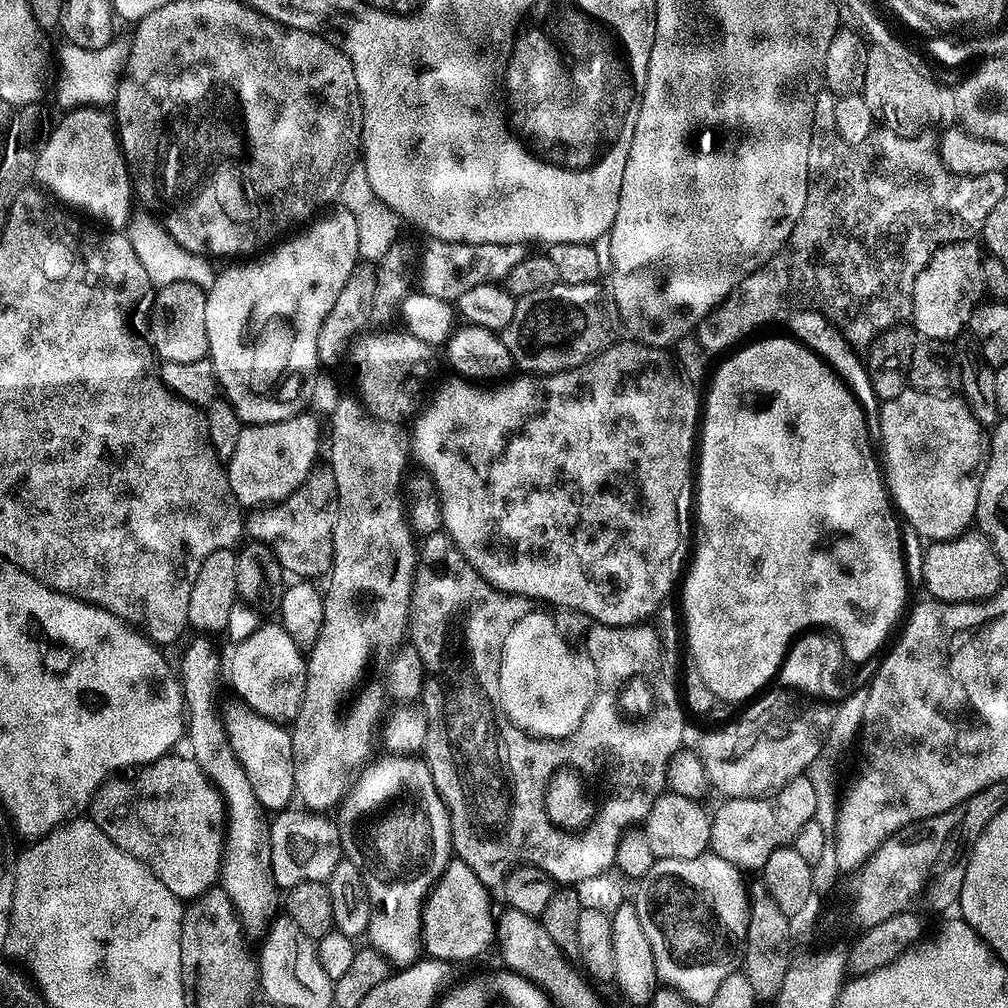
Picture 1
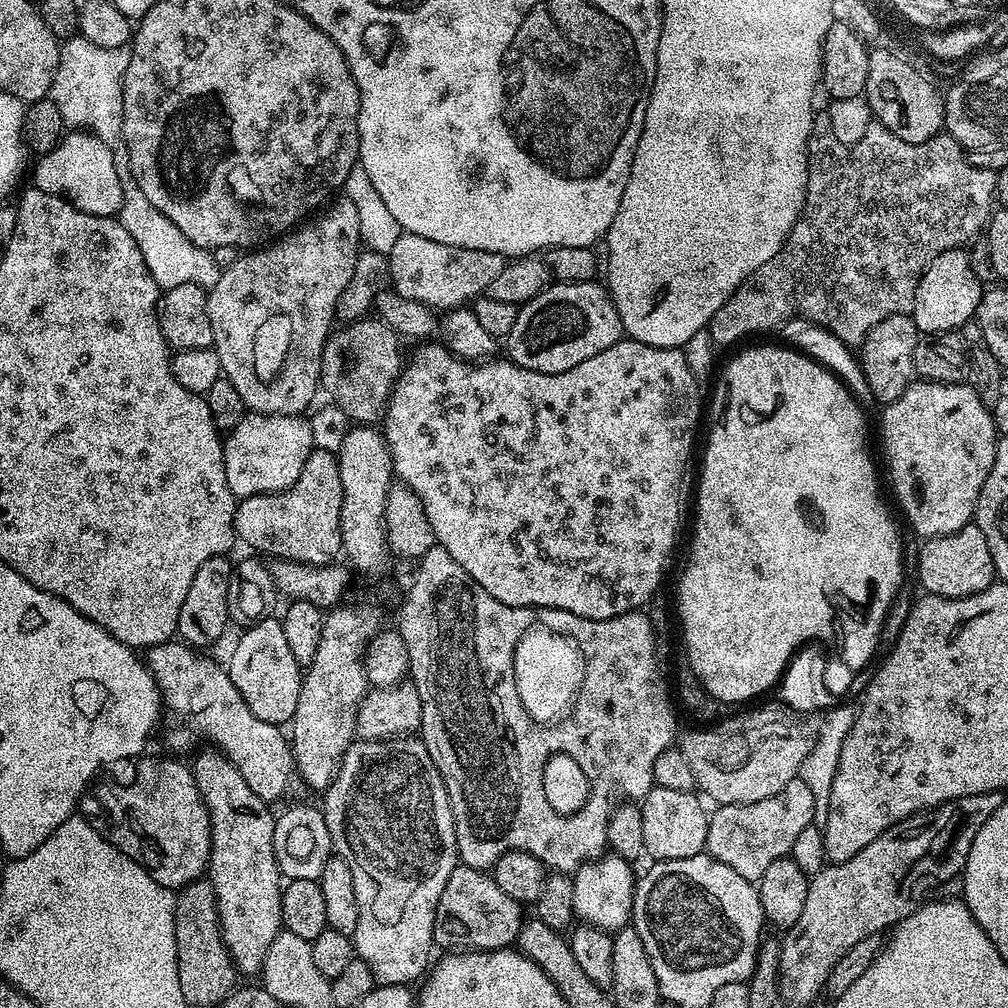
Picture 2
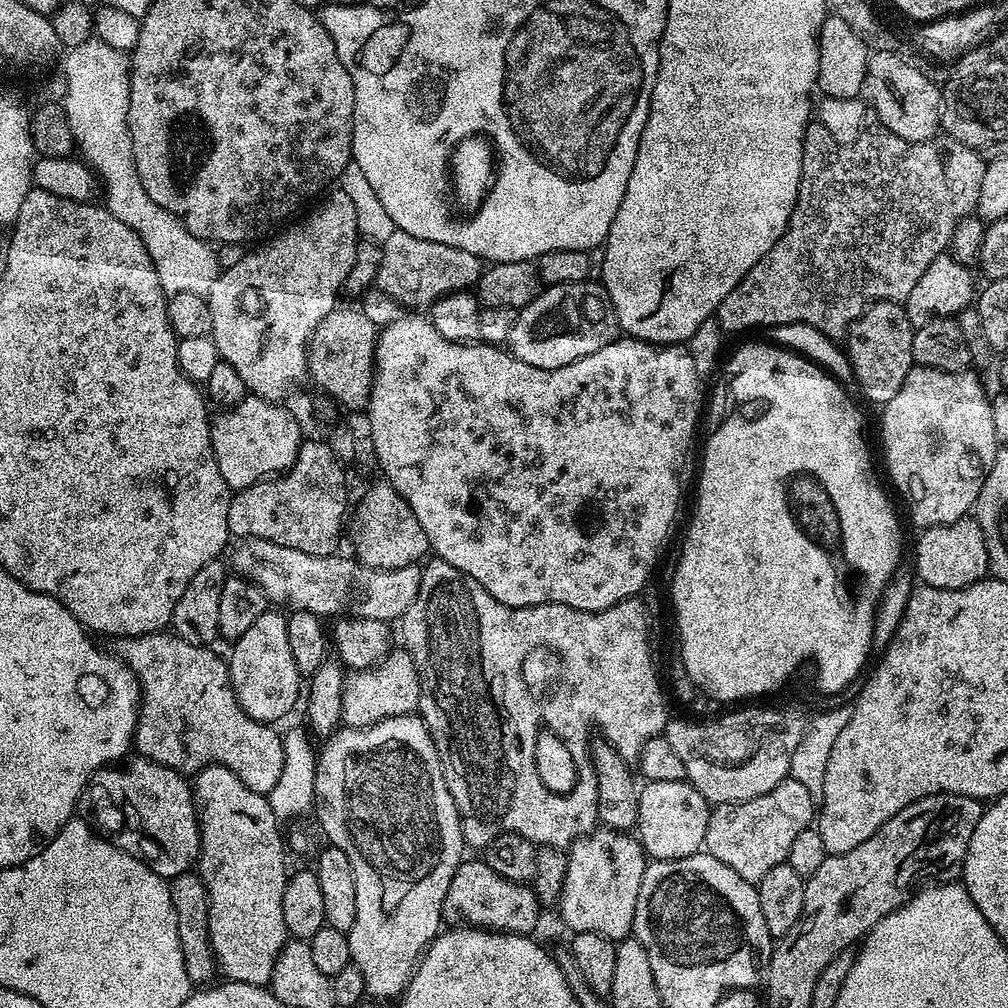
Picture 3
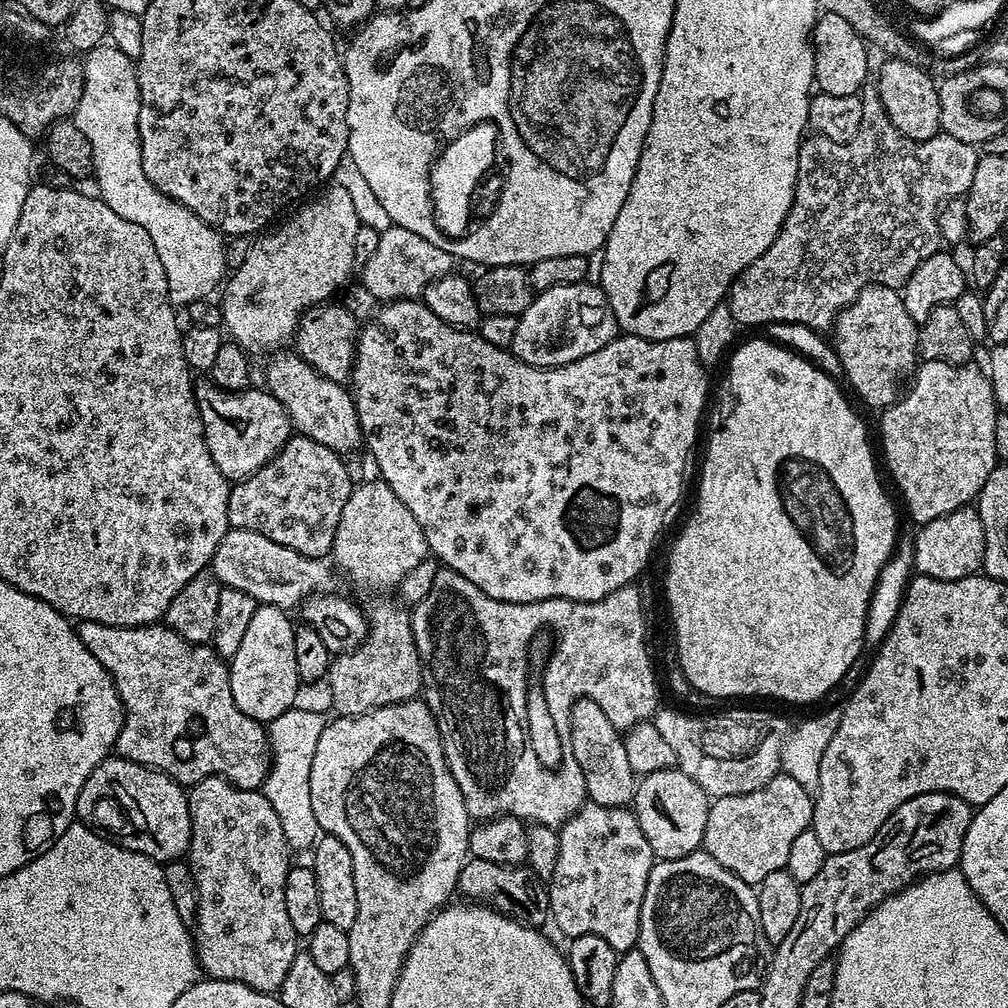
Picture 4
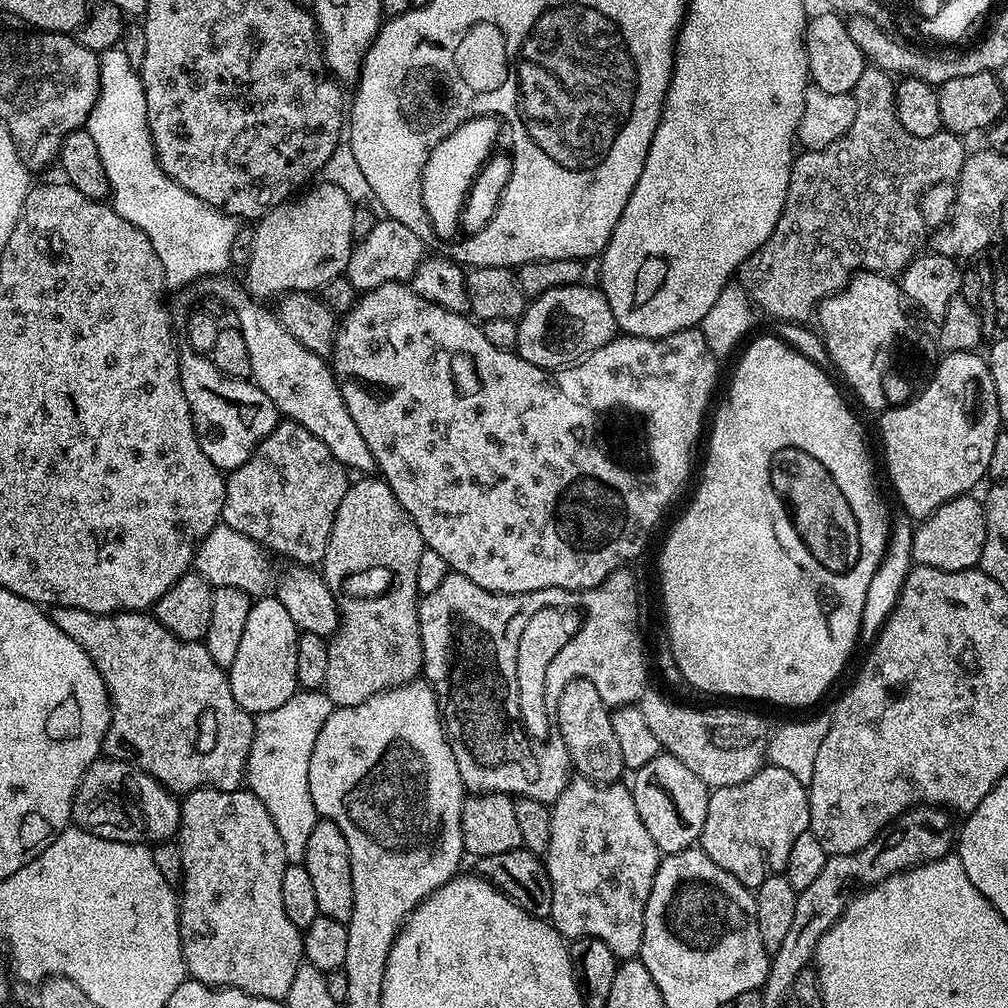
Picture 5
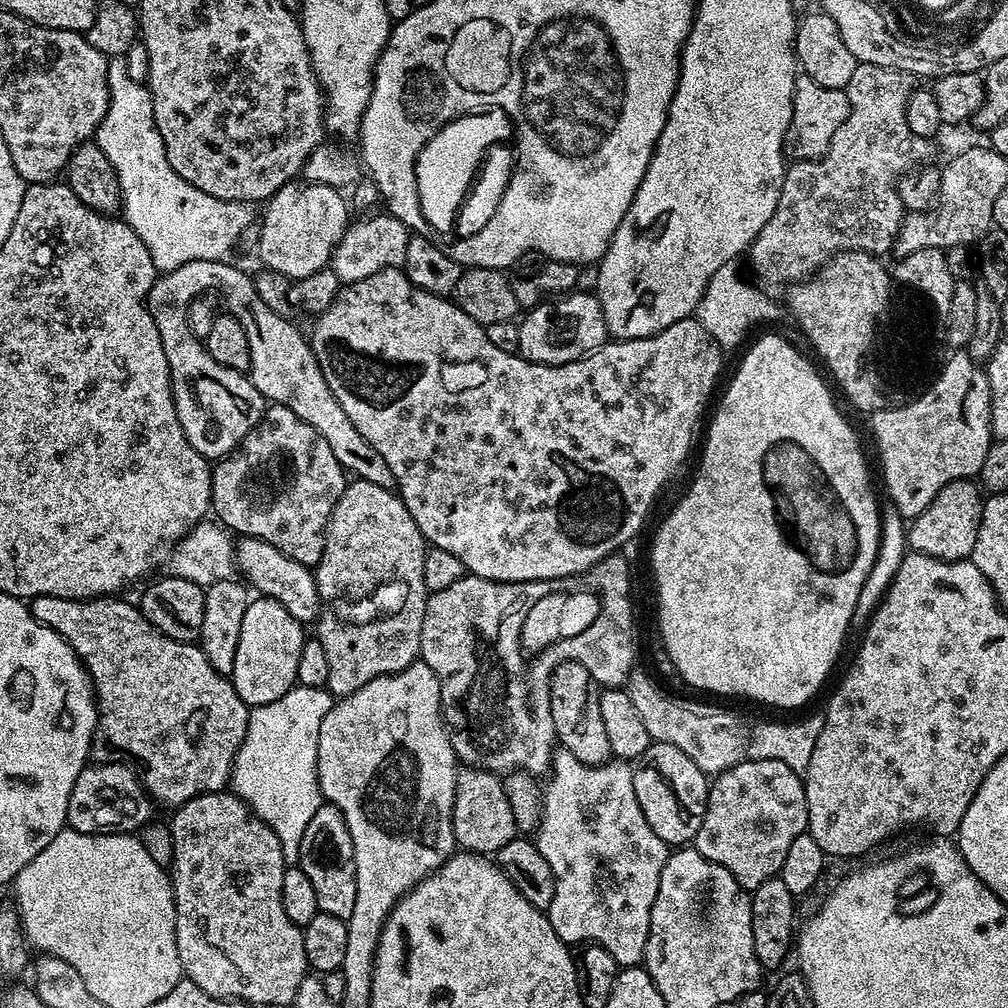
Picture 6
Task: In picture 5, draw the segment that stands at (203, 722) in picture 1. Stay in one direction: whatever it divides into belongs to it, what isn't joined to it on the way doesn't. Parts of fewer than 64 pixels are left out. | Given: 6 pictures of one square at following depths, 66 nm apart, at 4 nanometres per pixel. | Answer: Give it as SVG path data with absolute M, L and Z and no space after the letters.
M199 788L187 793L180 800L180 831L178 843L182 854L182 887L178 892L180 906L180 937L182 938L182 954L187 975L193 980L207 984L210 988L237 988L248 996L257 996L267 1000L283 1001L288 995L294 974L298 974L304 960L304 937L302 929L294 926L282 907L282 874L288 868L286 850L282 842L282 834L278 834L278 826L274 826L274 818L270 818L270 810L262 806L262 802L251 790L222 790L221 788Z

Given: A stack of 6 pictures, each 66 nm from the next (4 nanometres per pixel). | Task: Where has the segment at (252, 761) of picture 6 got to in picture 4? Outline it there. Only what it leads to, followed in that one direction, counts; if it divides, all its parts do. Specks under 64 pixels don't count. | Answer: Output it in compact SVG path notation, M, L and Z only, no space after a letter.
M293 706L286 714L278 714L267 725L270 763L268 777L264 779L264 797L274 806L278 822L282 822L282 834L286 834L289 849L311 849L318 839L320 827L314 818L314 806L310 802L310 766L314 762L314 750L318 750L318 738L326 723L312 708Z

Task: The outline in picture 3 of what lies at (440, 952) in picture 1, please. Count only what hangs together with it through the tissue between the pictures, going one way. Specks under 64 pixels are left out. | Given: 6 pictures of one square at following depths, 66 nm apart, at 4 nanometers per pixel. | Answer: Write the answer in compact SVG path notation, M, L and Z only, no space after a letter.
M465 859L456 868L454 878L450 882L450 890L446 890L443 919L449 925L456 926L463 922L493 932L535 933L536 923L540 920L542 905L536 896L535 888L528 884L514 884L502 878L483 859Z

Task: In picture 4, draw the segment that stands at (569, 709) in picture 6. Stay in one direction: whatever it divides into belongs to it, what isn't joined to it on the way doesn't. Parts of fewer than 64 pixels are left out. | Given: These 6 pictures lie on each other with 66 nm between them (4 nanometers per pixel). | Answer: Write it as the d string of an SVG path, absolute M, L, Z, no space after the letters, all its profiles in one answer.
M583 698L574 702L566 740L573 750L575 767L584 775L584 788L588 791L589 801L609 806L628 806L633 803L638 777L630 770L630 761L626 759L621 729L615 728L610 718L606 718L598 702Z

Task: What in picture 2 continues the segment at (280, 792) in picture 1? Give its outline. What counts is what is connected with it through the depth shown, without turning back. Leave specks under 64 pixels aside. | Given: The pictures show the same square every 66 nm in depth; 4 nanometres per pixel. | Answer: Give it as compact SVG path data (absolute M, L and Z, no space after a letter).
M169 642L147 649L146 663L162 693L162 728L168 731L170 747L184 748L195 740L208 739L213 749L223 752L225 758L238 766L238 774L246 778L246 786L250 786L250 790L254 790L258 798L275 802L287 790L292 776L294 780L294 761L289 737L285 733L283 736L280 733L283 731L277 725L262 722L262 718L258 718L254 710L246 706L242 694L238 694L234 682L228 676L227 667L221 661L219 664L218 661L211 660L208 654L183 642Z

